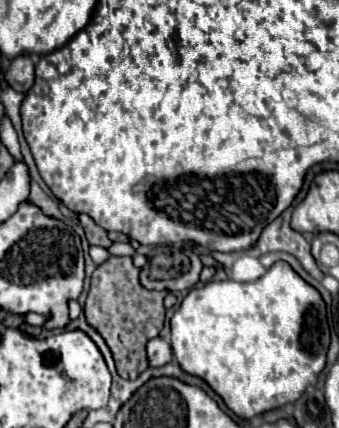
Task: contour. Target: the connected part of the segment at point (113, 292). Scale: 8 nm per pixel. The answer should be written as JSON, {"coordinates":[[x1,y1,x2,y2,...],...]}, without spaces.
{"coordinates":[[108,257,92,273,92,285,86,299,86,319,104,337,122,379,136,379,142,371,148,369,146,343,160,333,166,313,162,301,168,291,142,289,138,283,138,273,140,269,132,265,132,257]]}

